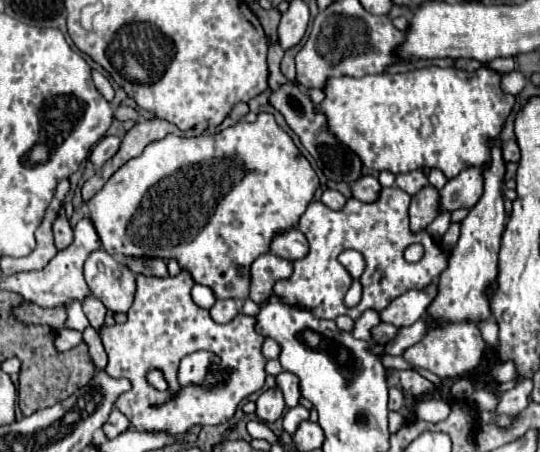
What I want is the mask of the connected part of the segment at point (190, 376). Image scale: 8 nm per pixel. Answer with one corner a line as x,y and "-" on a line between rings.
195,352
195,354
185,356
185,358
181,360
179,372
177,372
179,388
185,388
185,386
189,386
189,384
205,386
205,384
207,384
207,374
209,374
215,366
219,368
221,362
219,362
219,358
215,358
213,354

